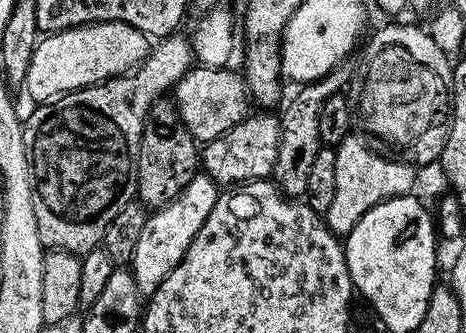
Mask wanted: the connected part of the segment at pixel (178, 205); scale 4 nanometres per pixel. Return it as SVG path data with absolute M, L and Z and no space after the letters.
M199 174L193 176L177 196L149 213L146 225L139 230L138 237L134 240L134 253L128 261L128 267L133 272L136 286L143 297L149 298L158 289L160 282L164 282L164 278L176 270L188 246L192 246L192 238L196 238L200 226L208 222L208 214L212 214L212 206L216 206L219 195L220 188L214 179Z

